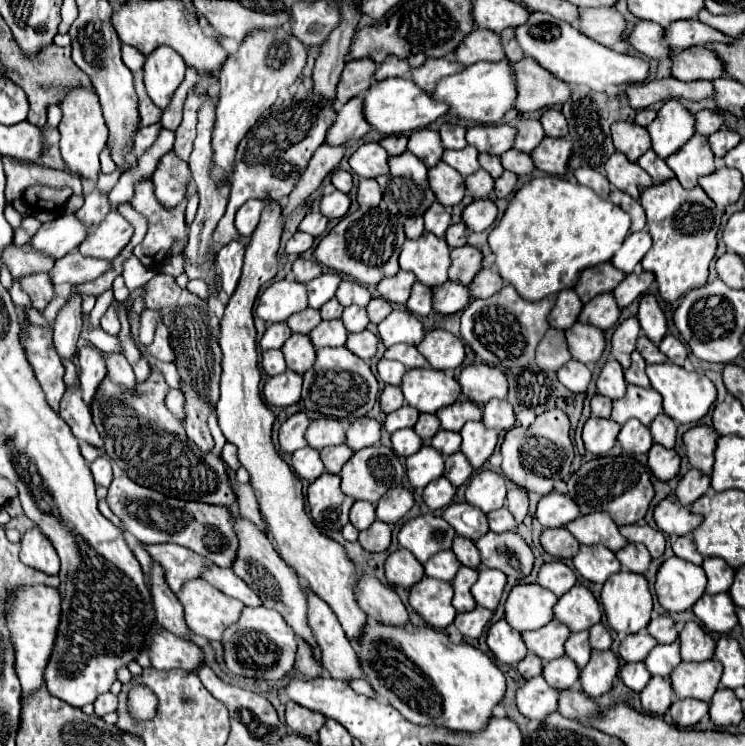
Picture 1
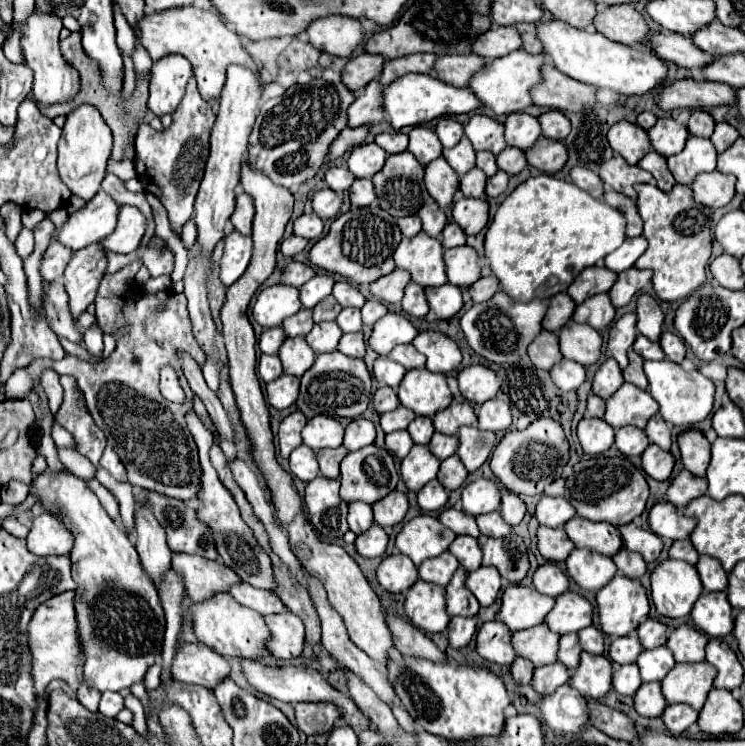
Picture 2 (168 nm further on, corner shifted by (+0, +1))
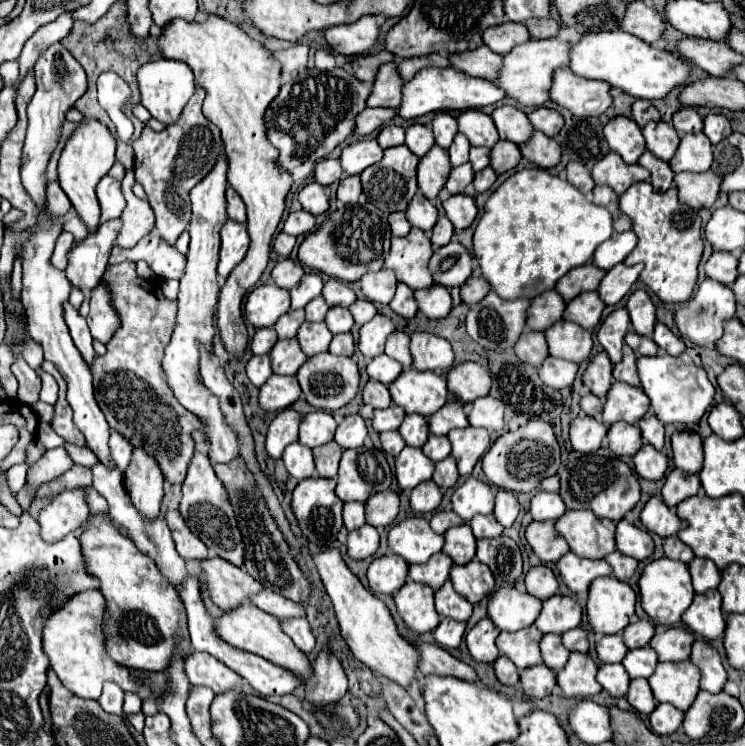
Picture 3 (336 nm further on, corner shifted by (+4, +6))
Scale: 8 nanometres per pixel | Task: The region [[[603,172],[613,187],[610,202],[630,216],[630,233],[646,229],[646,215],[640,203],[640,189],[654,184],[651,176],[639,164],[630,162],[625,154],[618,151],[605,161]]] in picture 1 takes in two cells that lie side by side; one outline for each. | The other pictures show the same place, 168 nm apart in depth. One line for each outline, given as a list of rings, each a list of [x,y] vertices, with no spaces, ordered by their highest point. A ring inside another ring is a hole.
[[[615,151],[605,161],[603,172],[614,189],[622,190],[640,201],[640,189],[652,186],[653,179],[636,162],[630,162],[622,152]]]
[[[612,189],[610,193],[610,202],[622,208],[630,216],[630,233],[646,229],[645,209],[641,206],[640,201],[634,200],[632,196],[622,190]]]

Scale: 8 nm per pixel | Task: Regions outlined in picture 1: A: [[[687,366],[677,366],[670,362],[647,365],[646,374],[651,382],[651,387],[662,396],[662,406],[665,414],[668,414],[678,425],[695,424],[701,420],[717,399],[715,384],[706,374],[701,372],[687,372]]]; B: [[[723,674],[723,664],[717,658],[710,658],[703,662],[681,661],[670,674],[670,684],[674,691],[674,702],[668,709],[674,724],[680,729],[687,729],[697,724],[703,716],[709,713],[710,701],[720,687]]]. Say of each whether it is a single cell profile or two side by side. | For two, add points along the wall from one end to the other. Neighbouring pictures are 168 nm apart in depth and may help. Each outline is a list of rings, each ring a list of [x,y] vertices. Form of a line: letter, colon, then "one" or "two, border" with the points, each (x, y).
A: one
B: two, border (675, 698), (692, 697), (703, 699), (709, 703)

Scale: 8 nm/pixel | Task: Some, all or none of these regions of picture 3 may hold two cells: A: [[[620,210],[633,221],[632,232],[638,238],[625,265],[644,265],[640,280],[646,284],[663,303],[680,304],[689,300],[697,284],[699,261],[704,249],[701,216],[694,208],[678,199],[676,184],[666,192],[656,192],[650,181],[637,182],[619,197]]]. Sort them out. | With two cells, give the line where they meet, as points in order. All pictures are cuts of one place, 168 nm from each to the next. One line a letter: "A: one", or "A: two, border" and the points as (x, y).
A: one

